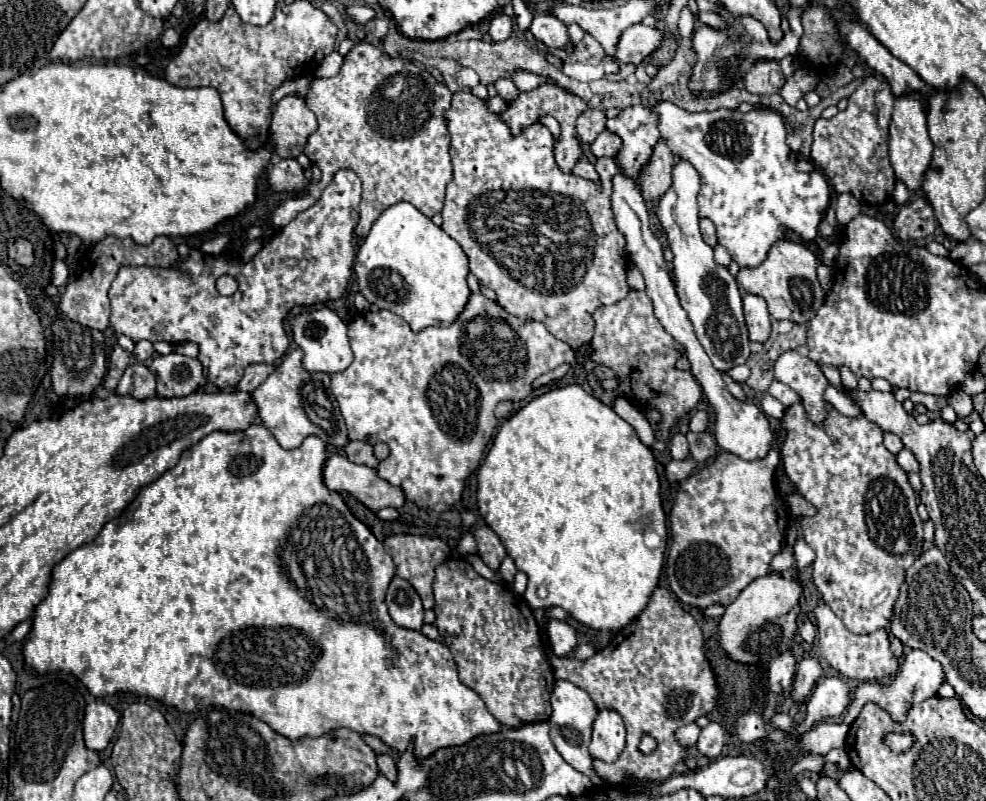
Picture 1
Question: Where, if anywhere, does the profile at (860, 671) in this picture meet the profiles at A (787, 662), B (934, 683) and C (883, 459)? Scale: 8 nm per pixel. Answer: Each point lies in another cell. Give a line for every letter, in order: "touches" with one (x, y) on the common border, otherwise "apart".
A: apart
B: touches (883, 680)
C: touches (844, 623)

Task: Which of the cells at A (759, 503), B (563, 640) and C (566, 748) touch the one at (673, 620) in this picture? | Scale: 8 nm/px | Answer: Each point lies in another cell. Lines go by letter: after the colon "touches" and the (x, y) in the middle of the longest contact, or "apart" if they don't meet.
A: touches (676, 596)
B: touches (561, 656)
C: touches (582, 690)

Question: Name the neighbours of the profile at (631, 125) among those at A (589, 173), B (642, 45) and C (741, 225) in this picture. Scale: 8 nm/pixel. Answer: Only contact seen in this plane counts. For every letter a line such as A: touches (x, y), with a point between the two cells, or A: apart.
A: apart
B: apart
C: touches (655, 121)

